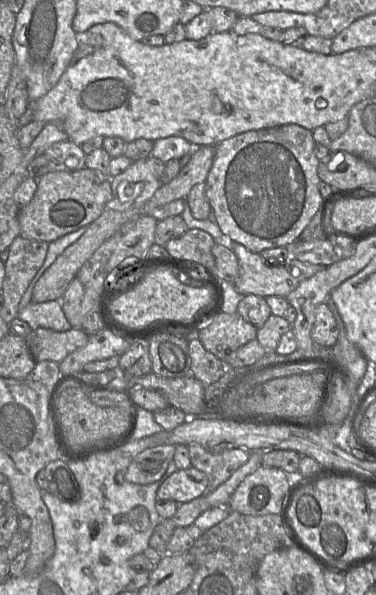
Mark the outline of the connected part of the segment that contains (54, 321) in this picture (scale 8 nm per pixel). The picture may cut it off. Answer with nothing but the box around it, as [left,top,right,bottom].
[18,298,72,332]

